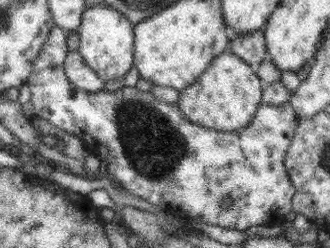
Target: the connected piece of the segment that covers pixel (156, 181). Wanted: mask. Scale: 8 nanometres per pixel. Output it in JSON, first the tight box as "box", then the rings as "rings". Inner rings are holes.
{"box":[26,25,299,232],"rings":[[[53,25],[41,51],[39,51],[33,62],[33,69],[27,78],[26,83],[31,90],[30,101],[33,103],[34,113],[43,119],[47,119],[51,125],[55,125],[59,130],[66,131],[67,133],[85,141],[87,151],[91,151],[93,155],[97,155],[97,157],[101,157],[101,160],[109,163],[107,170],[115,176],[115,179],[127,194],[137,196],[139,199],[143,199],[143,201],[146,201],[151,205],[155,205],[155,207],[158,207],[162,212],[167,212],[170,209],[173,211],[173,209],[175,209],[175,211],[179,211],[179,213],[185,213],[185,217],[193,218],[201,223],[223,228],[231,228],[240,232],[246,231],[253,226],[283,226],[286,223],[286,216],[292,211],[292,199],[296,192],[295,187],[291,184],[289,174],[283,165],[283,160],[285,159],[288,147],[291,145],[291,140],[293,139],[299,120],[295,116],[294,109],[289,102],[279,104],[278,106],[261,102],[259,109],[255,112],[252,122],[247,127],[243,127],[238,131],[219,131],[218,129],[209,129],[202,125],[195,125],[183,115],[183,112],[176,103],[169,104],[161,102],[153,96],[151,91],[143,92],[136,87],[125,87],[110,93],[105,90],[89,92],[75,87],[67,79],[64,70],[64,61],[66,60],[67,54],[70,52],[67,49],[66,36],[66,30],[63,30],[60,26]]]}

